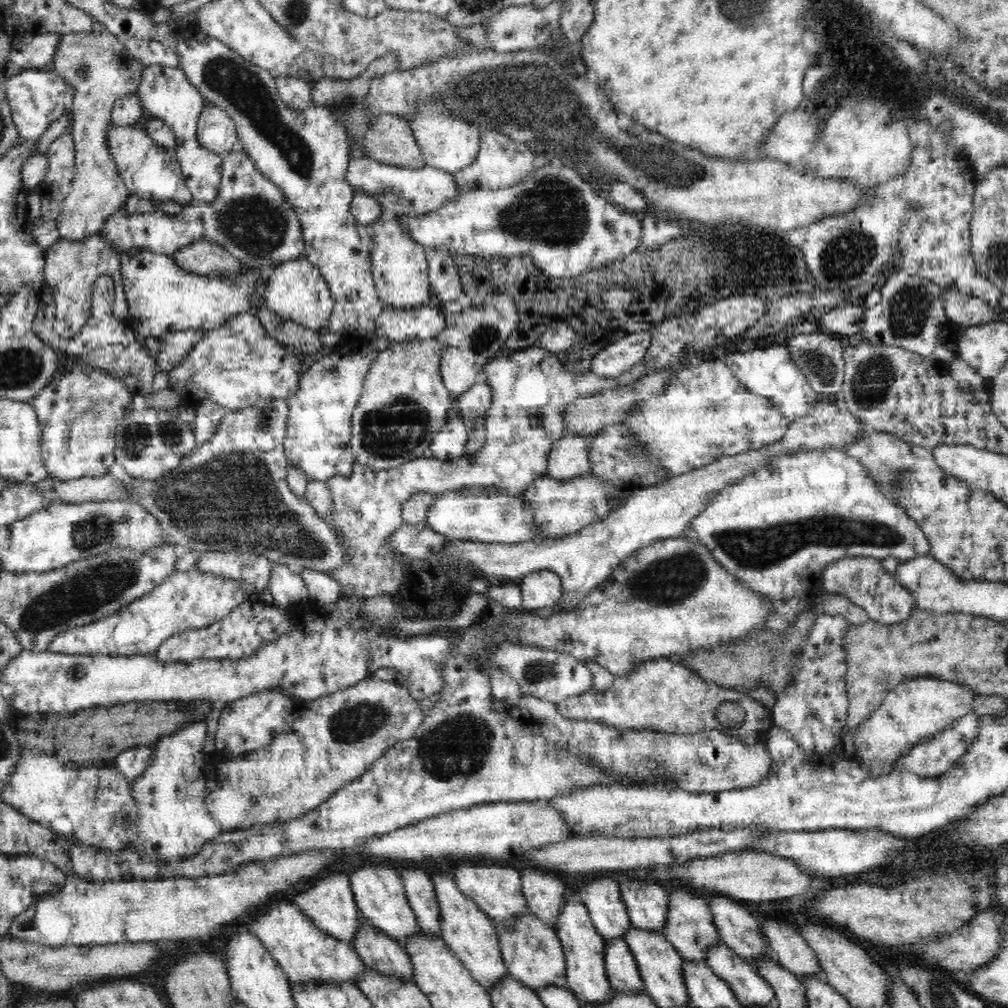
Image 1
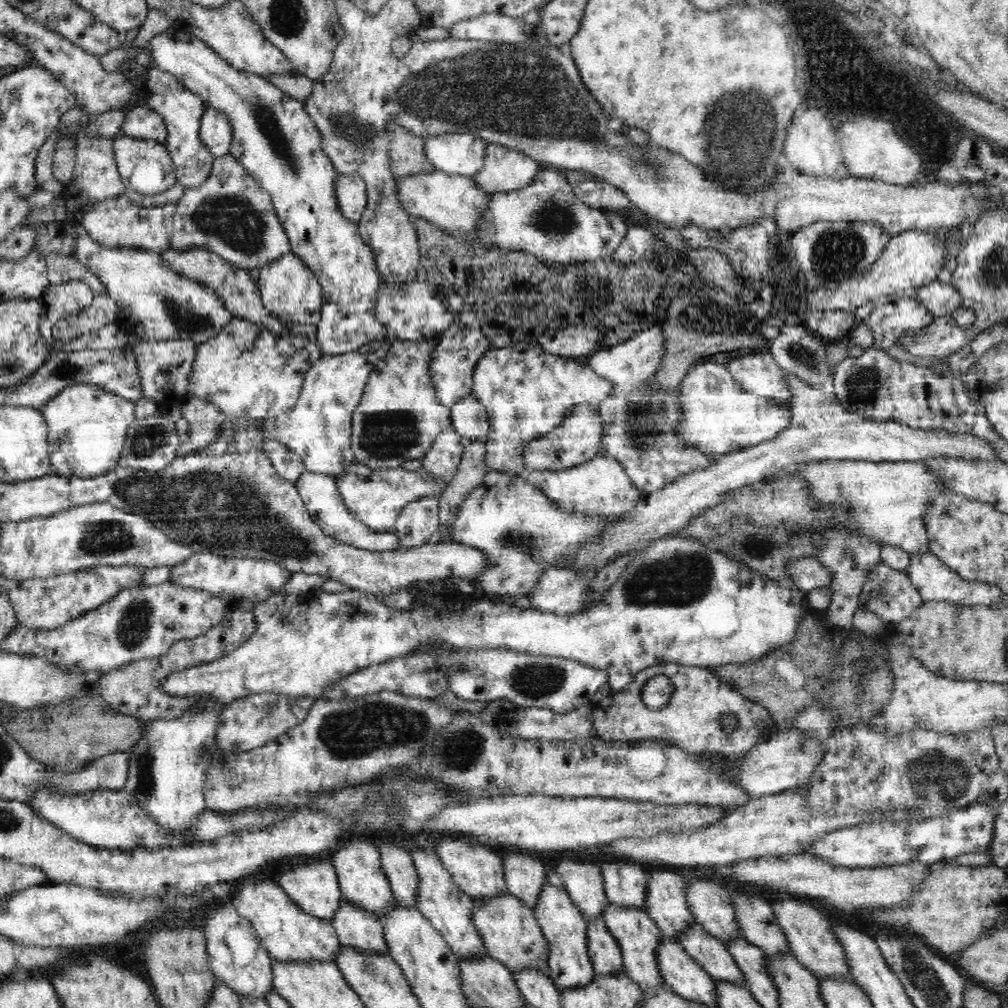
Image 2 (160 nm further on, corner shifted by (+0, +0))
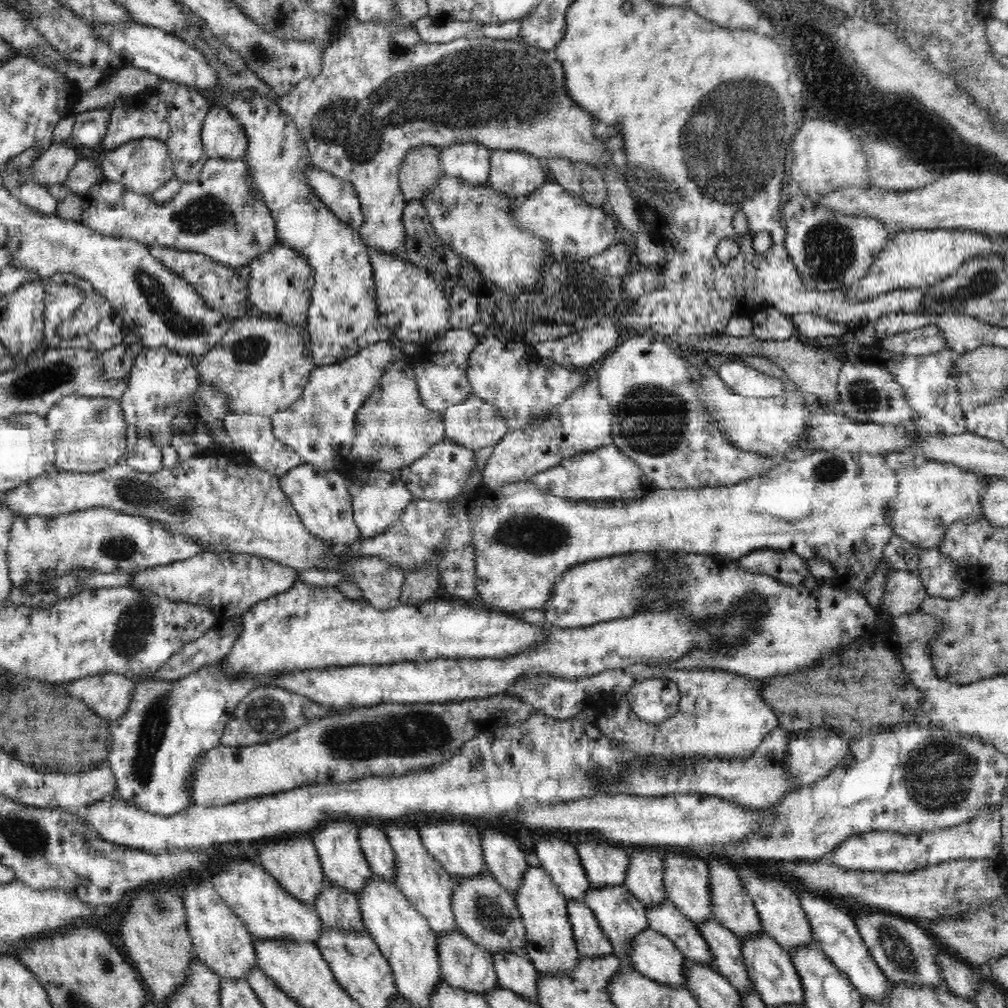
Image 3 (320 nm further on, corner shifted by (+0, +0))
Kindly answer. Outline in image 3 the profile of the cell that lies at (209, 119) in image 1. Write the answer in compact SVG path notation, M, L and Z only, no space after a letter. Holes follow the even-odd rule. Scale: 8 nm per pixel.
M212 104L201 130L201 142L210 159L244 159L248 139L242 123L226 107Z

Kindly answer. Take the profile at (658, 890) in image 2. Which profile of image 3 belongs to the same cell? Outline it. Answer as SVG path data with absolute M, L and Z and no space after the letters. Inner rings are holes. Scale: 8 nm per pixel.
M630 846L624 850L630 859L624 887L645 906L656 906L666 902L668 893L662 856L656 850L640 850L634 847L630 852Z

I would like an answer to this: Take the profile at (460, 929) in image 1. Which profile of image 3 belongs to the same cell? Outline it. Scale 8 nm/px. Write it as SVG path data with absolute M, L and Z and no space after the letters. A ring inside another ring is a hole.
M384 824L384 830L392 851L396 855L396 877L394 885L402 892L403 896L412 904L422 916L426 917L429 925L436 934L443 935L448 931L455 931L457 924L452 912L452 892L456 886L457 878L451 876L440 867L426 851L416 826L406 824Z

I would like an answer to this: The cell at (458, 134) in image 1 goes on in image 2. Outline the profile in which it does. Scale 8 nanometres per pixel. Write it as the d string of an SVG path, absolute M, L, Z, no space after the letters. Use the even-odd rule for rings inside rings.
M442 132L423 141L426 157L436 171L474 177L482 170L487 148L482 135Z

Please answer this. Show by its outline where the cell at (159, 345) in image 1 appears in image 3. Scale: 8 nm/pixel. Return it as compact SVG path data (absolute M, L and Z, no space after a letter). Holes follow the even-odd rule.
M143 348L132 366L128 388L119 398L124 421L136 426L137 438L142 436L153 440L158 448L171 446L175 427L172 425L178 414L189 415L193 396L199 389L197 360L190 355L178 355L166 348Z

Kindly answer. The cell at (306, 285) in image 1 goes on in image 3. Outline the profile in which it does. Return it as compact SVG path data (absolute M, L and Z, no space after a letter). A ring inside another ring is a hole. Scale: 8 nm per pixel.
M278 239L273 247L252 259L249 280L249 302L264 316L282 319L286 323L307 326L307 310L315 280L309 262L294 249L284 246Z

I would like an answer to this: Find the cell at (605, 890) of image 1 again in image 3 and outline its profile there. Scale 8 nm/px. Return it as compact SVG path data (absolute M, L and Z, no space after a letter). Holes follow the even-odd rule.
M538 835L534 846L535 854L540 861L540 867L552 877L554 885L567 900L583 900L586 892L592 888L586 878L582 861L576 853L576 848L565 838Z

